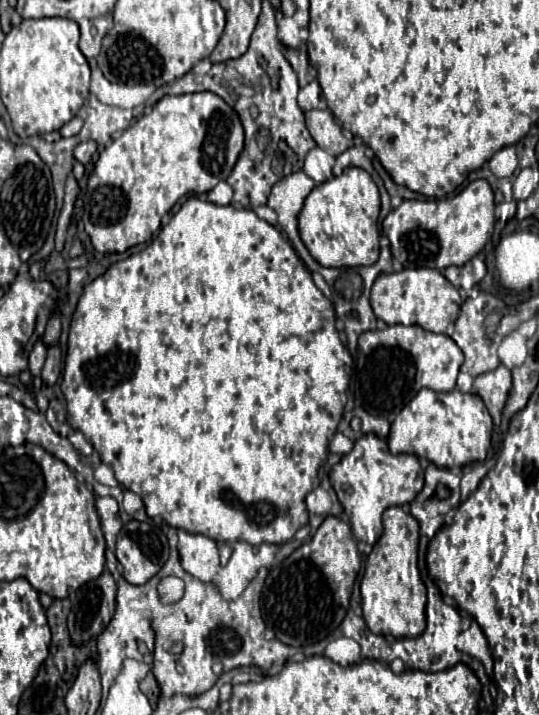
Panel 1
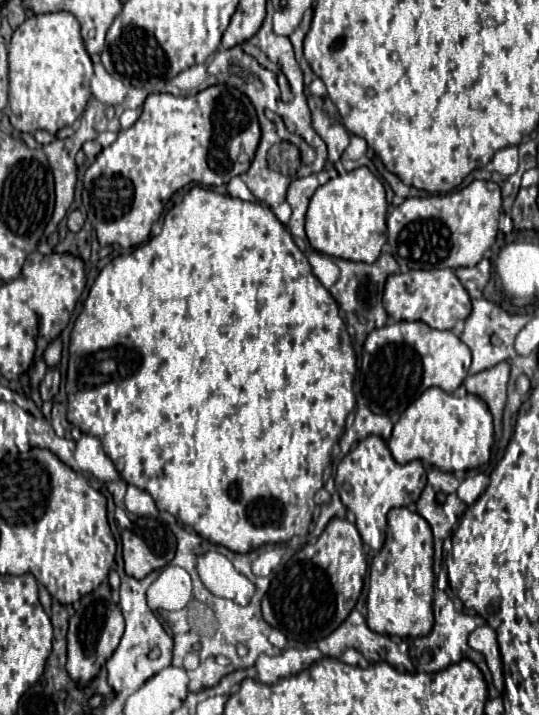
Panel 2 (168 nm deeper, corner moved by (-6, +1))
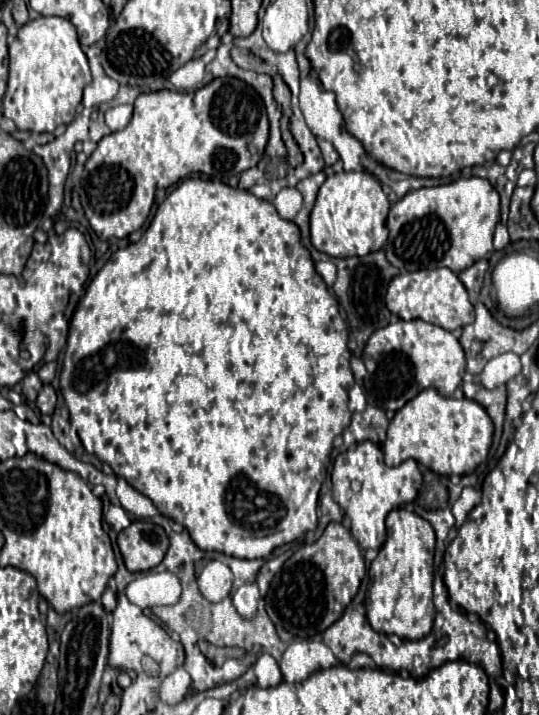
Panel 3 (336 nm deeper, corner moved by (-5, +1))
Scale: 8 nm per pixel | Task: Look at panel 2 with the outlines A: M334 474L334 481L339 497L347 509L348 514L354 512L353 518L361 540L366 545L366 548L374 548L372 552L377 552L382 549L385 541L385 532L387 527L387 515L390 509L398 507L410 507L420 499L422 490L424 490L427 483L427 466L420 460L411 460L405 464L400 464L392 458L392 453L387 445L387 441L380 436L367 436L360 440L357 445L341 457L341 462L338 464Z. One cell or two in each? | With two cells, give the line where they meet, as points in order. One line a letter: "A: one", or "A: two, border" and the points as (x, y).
A: one

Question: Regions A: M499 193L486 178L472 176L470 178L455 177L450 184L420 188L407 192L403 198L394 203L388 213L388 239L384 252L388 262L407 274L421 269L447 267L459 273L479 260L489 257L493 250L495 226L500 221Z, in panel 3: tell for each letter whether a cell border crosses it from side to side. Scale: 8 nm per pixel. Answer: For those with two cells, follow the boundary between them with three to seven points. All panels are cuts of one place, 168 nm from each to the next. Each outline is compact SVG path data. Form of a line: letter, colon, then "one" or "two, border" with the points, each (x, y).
A: one

